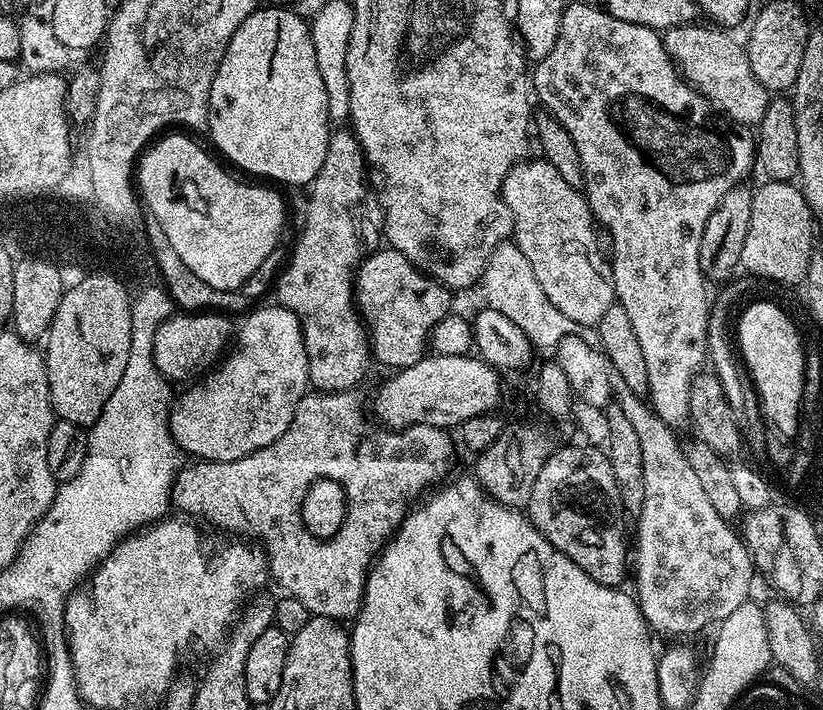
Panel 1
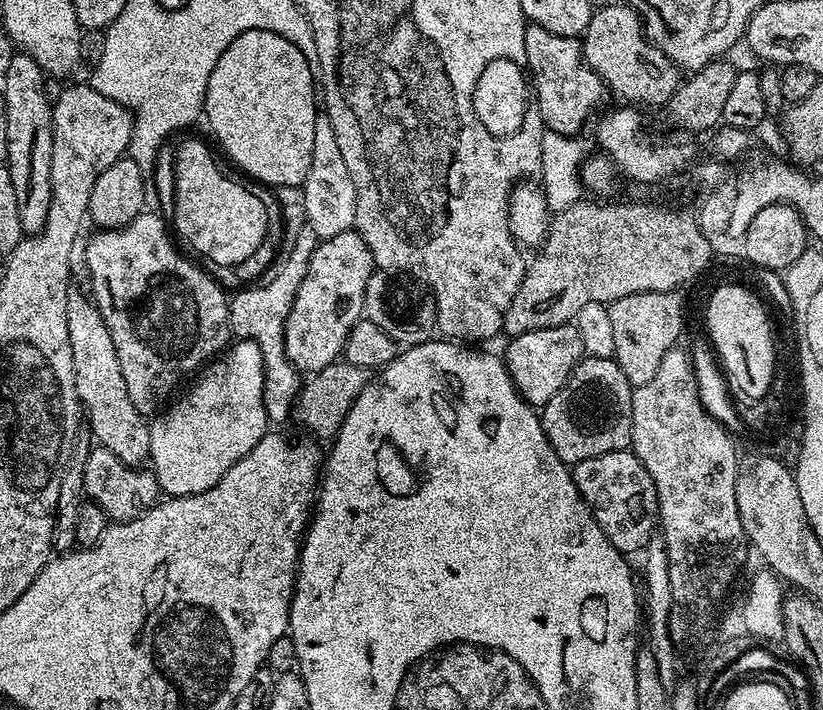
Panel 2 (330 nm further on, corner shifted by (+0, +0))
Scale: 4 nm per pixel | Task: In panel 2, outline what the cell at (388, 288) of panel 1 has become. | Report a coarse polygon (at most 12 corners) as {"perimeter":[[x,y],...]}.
{"perimeter":[[359,232],[317,243],[286,318],[286,358],[341,359],[372,255]]}

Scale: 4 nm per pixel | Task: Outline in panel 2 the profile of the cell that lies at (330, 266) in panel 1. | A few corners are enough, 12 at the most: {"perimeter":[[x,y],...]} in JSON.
{"perimeter":[[301,226],[276,276],[228,302],[231,335],[264,363],[272,426],[290,420],[302,376],[284,331],[318,238]]}

